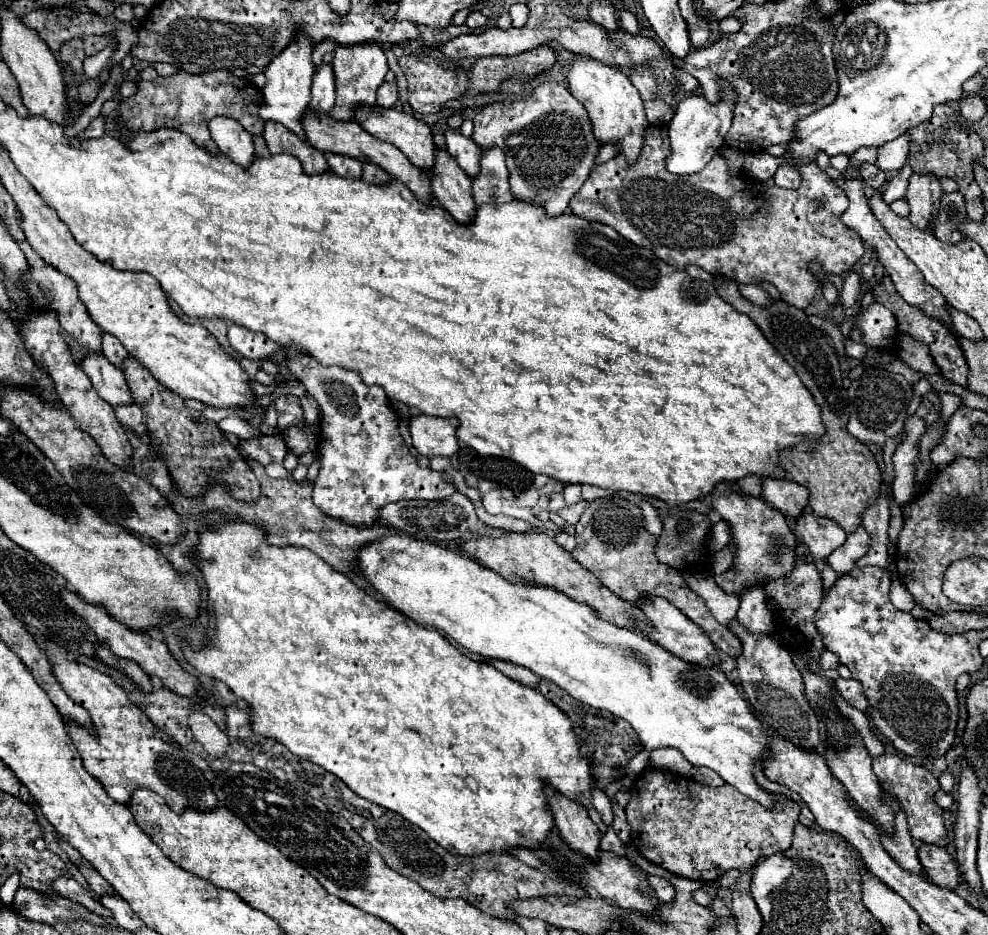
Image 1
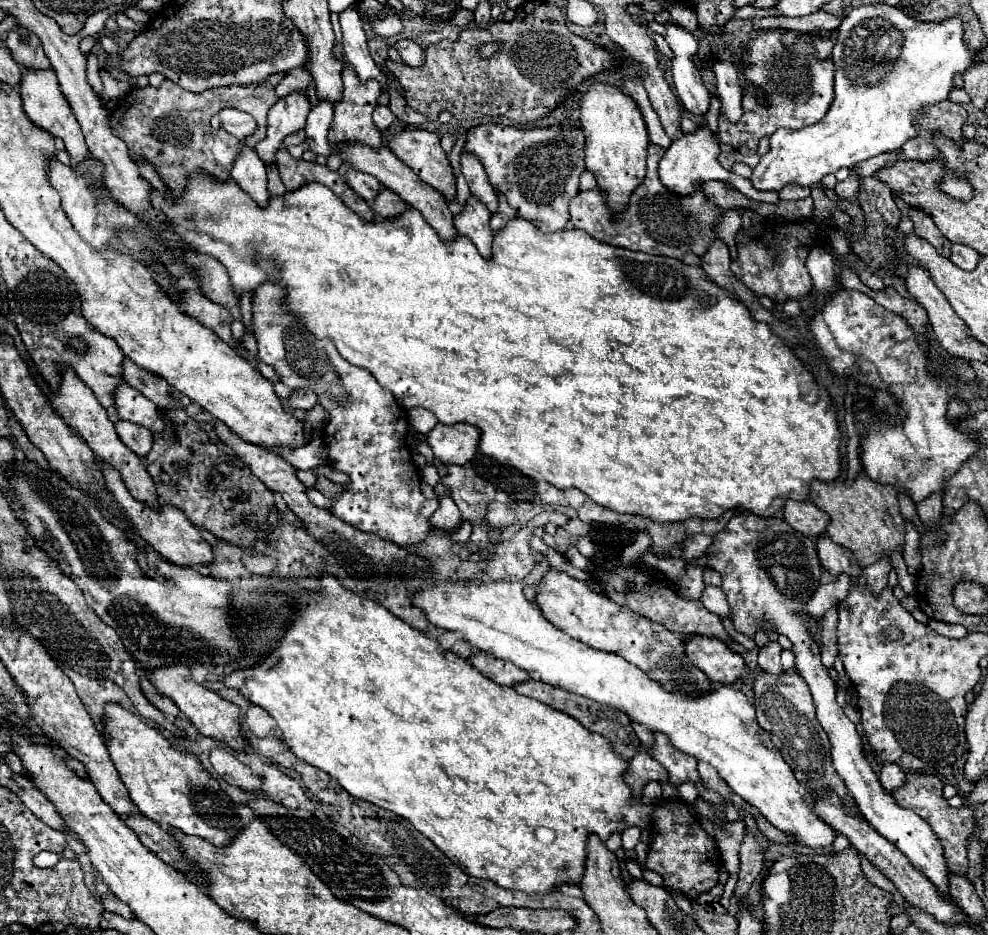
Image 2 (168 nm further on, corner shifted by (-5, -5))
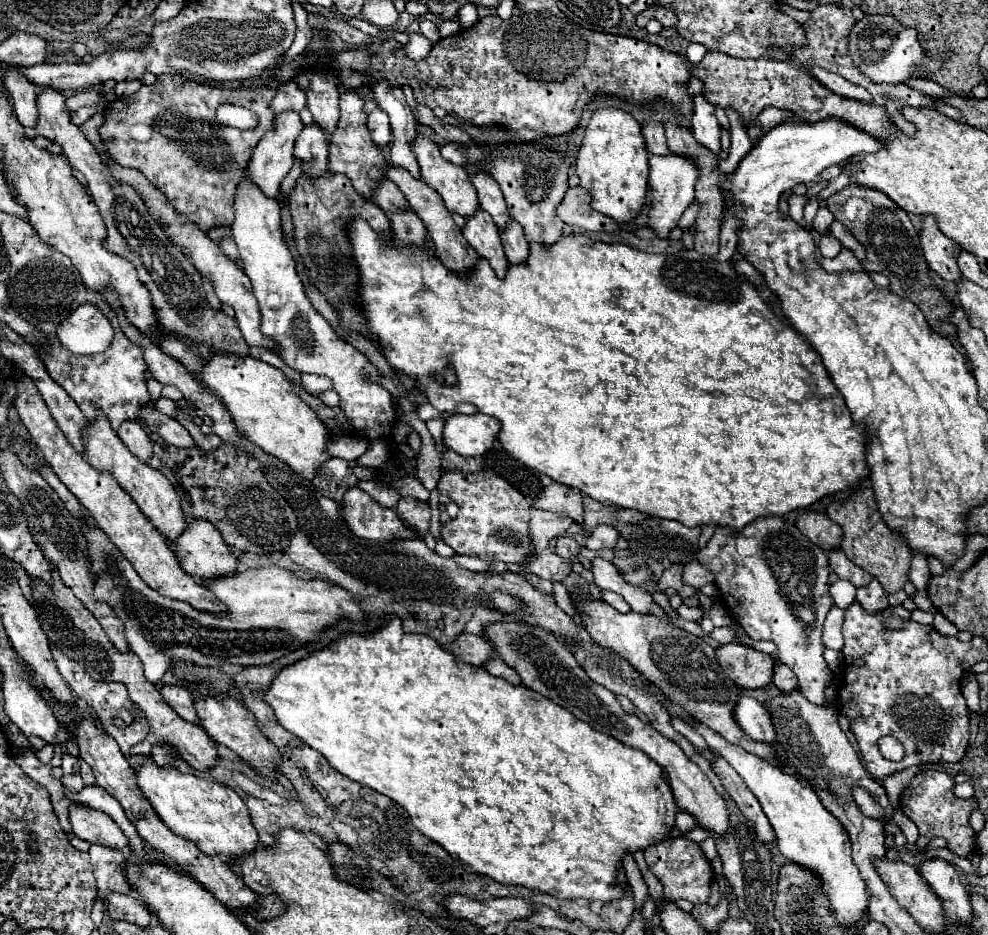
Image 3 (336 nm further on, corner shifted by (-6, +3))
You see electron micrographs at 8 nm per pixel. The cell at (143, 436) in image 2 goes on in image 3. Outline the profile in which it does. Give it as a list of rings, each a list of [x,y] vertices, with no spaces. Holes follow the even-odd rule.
[[[125,420],[119,430],[117,430],[117,436],[123,440],[123,444],[143,462],[149,460],[151,456],[151,440],[149,440],[149,434],[147,430],[139,424],[139,420]]]

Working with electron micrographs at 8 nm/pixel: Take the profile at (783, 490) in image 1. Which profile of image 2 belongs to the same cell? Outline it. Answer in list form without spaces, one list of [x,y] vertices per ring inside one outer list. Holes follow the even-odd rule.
[[[788,500],[786,506],[784,506],[784,520],[792,528],[802,532],[804,536],[814,536],[814,538],[824,534],[826,526],[828,526],[828,514],[822,512],[812,502]]]

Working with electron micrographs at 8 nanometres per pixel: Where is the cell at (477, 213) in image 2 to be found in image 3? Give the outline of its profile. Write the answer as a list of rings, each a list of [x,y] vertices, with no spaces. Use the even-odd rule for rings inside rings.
[[[477,208],[473,216],[467,218],[463,226],[465,240],[477,250],[481,258],[487,258],[497,276],[505,276],[507,258],[499,240],[499,228],[493,224],[493,218],[483,208]]]

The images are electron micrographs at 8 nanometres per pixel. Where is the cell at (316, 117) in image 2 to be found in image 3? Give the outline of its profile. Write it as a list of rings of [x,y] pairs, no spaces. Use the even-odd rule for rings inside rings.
[[[309,124],[303,128],[295,140],[295,158],[303,160],[303,172],[309,176],[321,176],[327,170],[329,144],[325,130],[319,124]]]

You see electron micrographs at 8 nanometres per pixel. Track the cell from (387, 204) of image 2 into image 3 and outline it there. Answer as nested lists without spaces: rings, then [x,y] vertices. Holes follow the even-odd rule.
[[[399,210],[399,212],[391,212],[389,214],[391,220],[391,230],[393,234],[409,246],[421,246],[425,242],[425,224],[421,222],[421,218],[413,212],[413,210]]]

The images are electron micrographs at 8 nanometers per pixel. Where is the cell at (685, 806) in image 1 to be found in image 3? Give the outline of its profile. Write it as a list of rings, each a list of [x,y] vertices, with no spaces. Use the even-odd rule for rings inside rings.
[[[679,836],[679,838],[671,838],[669,842],[661,842],[661,844],[651,844],[645,848],[645,862],[649,866],[649,870],[659,878],[659,882],[663,884],[665,890],[665,900],[689,900],[693,904],[705,904],[709,894],[711,894],[711,882],[715,878],[709,860],[703,856],[701,848],[697,842]]]

